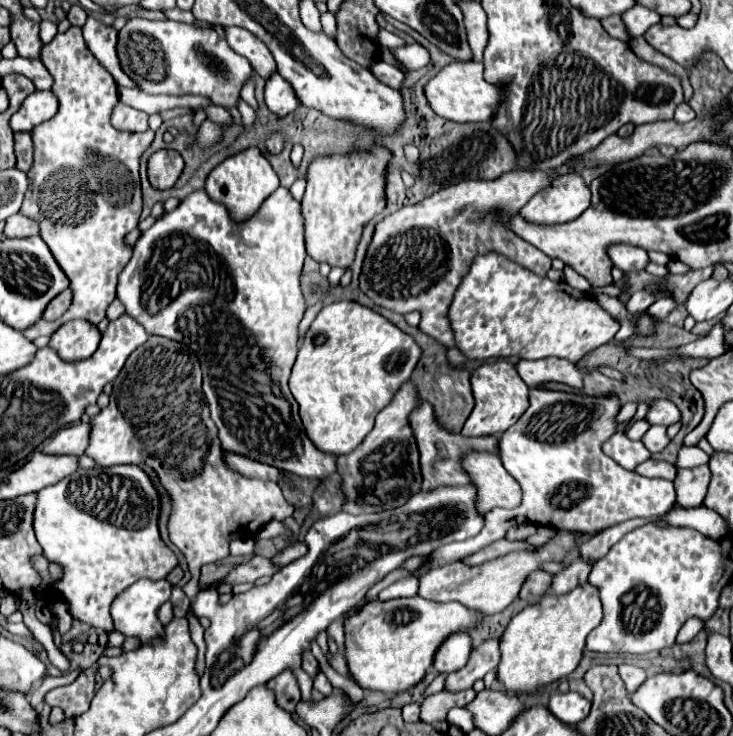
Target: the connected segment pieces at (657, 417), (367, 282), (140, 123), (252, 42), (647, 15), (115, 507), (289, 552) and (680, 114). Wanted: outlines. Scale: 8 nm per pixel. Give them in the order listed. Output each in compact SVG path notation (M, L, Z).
M652 399L648 401L648 413L646 413L646 421L650 425L672 425L676 421L680 421L680 411L678 407L670 401L670 399Z
M514 169L492 181L462 181L436 191L416 205L406 205L396 213L380 219L374 227L372 241L362 263L360 291L366 293L376 305L390 311L402 315L420 311L420 331L446 345L450 355L456 353L456 345L452 343L454 335L446 313L454 291L468 273L476 255L498 251L540 277L548 273L552 263L548 255L492 219L496 213L518 213L532 195L552 183L548 179L550 173L552 171L530 173Z
M118 103L112 113L112 127L128 133L142 133L148 129L148 115L144 111Z
M226 27L226 41L236 53L244 55L252 63L254 71L262 79L268 79L276 73L276 61L272 59L268 47L260 43L260 39L256 39L250 31L242 27Z
M640 5L624 11L624 15L620 15L620 17L622 17L622 23L628 27L628 31L632 31L632 39L644 35L644 31L648 31L648 27L660 23L660 15L656 11L640 7Z
M114 465L108 469L78 469L70 477L42 489L36 495L34 531L44 557L62 567L62 579L54 583L54 591L68 601L70 615L92 627L112 633L110 605L114 597L138 579L166 579L178 565L176 555L162 543L158 531L160 501L152 481L138 465Z
M304 541L292 543L292 545L288 545L284 551L276 553L276 555L272 557L272 561L274 561L274 563L278 563L278 565L284 565L284 563L288 565L288 563L292 563L292 561L300 559L300 555L304 555L304 553L306 553L306 549L308 549L308 545L306 545Z
M680 103L678 107L676 107L676 113L674 113L674 119L678 121L678 123L686 123L686 121L692 121L696 117L696 113L688 107L688 103Z

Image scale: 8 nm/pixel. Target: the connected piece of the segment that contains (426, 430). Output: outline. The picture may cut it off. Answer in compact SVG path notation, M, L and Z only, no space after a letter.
M420 399L418 407L410 413L408 417L408 425L412 427L414 439L418 443L418 451L420 451L420 467L422 467L422 489L424 491L432 491L432 487L444 487L444 485L468 485L470 477L466 475L466 471L460 467L460 457L466 451L490 451L496 453L498 451L498 439L496 437L462 437L462 435L452 435L448 433L436 419L432 405L424 399Z

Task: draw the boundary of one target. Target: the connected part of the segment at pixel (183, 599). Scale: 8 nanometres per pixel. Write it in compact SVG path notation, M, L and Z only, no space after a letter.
M174 587L172 589L170 601L174 605L174 615L176 617L186 617L186 613L188 613L188 597L184 595L184 591L180 587Z

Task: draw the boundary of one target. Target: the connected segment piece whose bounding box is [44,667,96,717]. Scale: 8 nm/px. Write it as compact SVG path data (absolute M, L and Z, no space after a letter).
M96 667L82 671L74 683L48 691L44 701L50 707L64 709L66 717L82 715L84 711L88 711L90 701L94 697L94 675L96 675Z

